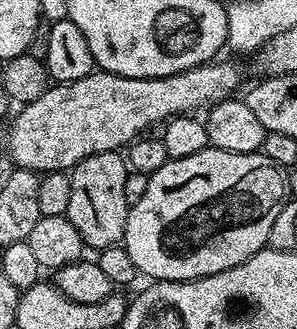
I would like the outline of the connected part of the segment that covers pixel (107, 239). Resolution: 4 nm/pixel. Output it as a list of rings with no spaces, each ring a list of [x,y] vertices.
[[[111,150],[110,152],[98,152],[94,156],[86,156],[78,165],[73,166],[71,171],[72,179],[70,180],[70,208],[66,217],[74,228],[78,228],[78,236],[82,236],[85,247],[99,252],[118,246],[123,243],[124,233],[126,232],[126,220],[130,204],[126,200],[126,180],[129,176],[129,168],[123,153]]]

